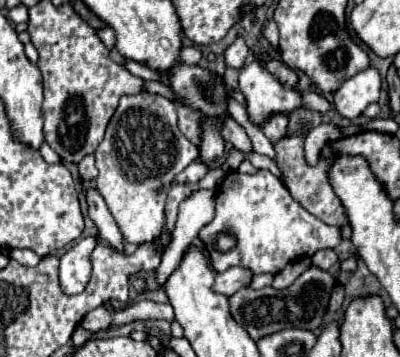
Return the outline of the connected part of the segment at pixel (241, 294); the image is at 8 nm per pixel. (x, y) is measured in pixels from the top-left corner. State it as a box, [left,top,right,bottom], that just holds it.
[230,265,338,341]

